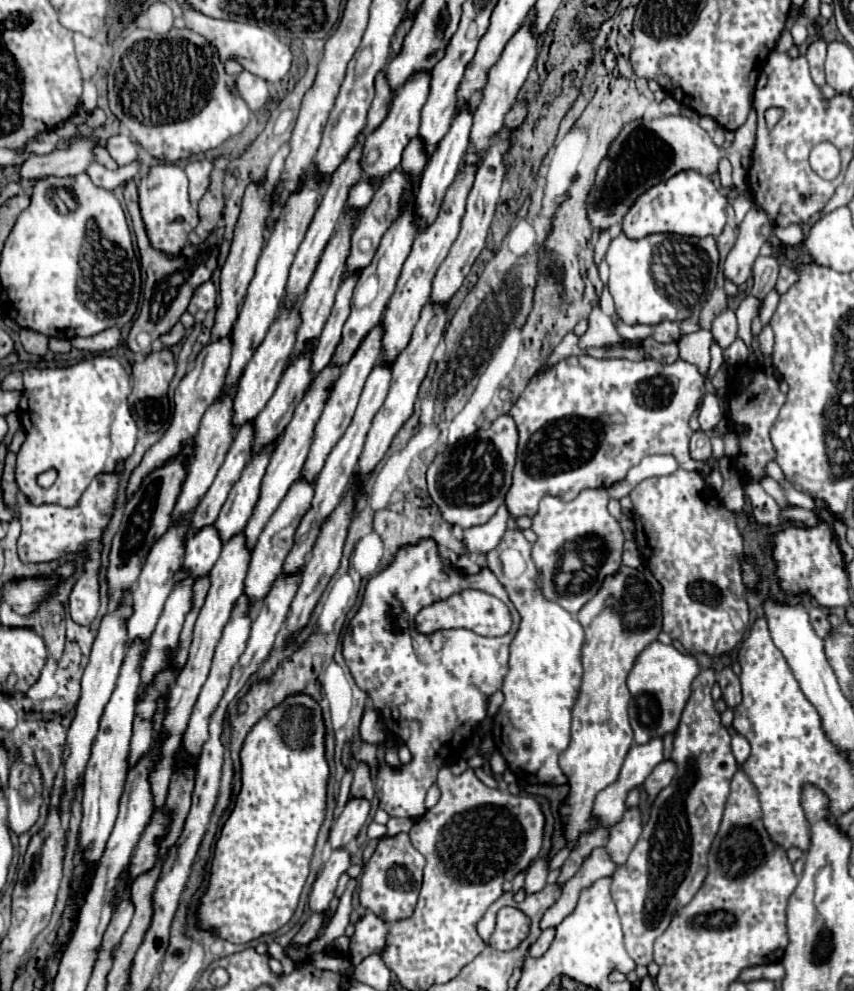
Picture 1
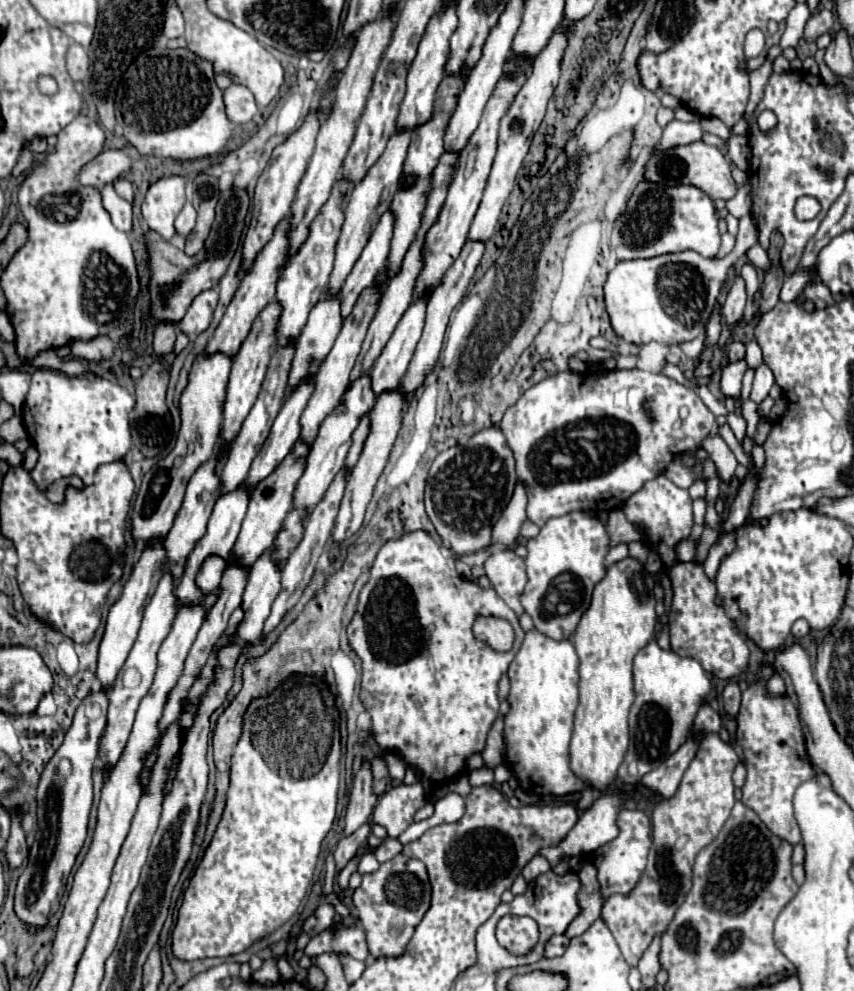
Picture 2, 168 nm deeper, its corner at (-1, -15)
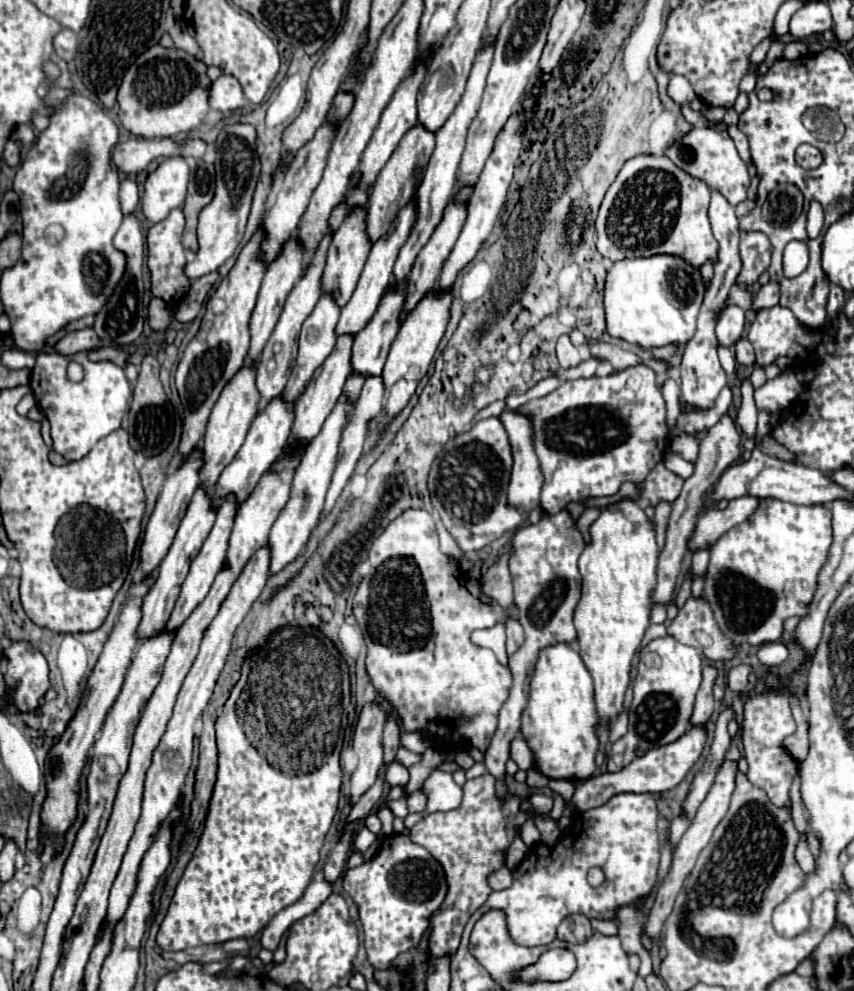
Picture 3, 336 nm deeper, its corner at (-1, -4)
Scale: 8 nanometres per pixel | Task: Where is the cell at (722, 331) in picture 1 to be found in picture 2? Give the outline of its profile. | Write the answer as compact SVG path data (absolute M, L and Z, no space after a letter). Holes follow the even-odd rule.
M732 342L730 346L728 346L728 360L730 362L738 362L738 360L744 360L744 356L746 356L746 348L744 348L744 344L740 344L740 342Z

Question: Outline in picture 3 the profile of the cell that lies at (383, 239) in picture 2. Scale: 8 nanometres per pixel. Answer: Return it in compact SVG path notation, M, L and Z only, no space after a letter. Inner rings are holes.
M416 125L414 129L410 129L410 133L406 133L406 137L400 141L398 149L394 151L394 155L390 157L390 161L378 175L378 181L374 183L374 189L370 193L368 215L366 215L366 235L372 243L376 243L380 237L384 237L388 233L398 211L412 201L414 191L416 191L414 187L416 187L420 175L424 173L424 167L428 165L432 151L434 151L434 133L426 133L426 129L422 129L422 125Z

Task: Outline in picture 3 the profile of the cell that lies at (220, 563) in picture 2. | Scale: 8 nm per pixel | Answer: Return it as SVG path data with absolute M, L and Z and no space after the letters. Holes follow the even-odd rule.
M228 497L224 501L224 505L218 509L218 515L216 515L216 521L214 521L214 527L208 535L208 539L204 541L198 557L192 561L190 565L190 573L186 577L186 581L182 583L182 591L180 591L180 597L176 601L176 607L172 611L172 617L168 619L168 625L166 625L166 631L168 633L176 633L182 623L190 617L190 613L204 601L204 597L208 595L212 583L214 583L214 577L218 573L218 569L222 569L222 563L224 563L224 557L226 557L226 549L228 549L228 537L230 537L230 529L234 525L234 517L236 517L236 501L234 497Z

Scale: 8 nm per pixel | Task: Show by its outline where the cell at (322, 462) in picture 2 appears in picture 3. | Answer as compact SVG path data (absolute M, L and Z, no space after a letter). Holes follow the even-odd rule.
M402 285L402 289L398 289L398 293L390 293L390 297L386 297L386 293L384 293L382 305L378 305L378 313L374 313L374 317L370 319L370 325L366 325L366 329L362 329L362 333L358 333L358 337L354 337L354 345L352 345L352 373L354 375L364 375L364 377L382 375L382 367L386 363L388 349L400 329L398 315L404 305L404 289L406 289L406 285Z

